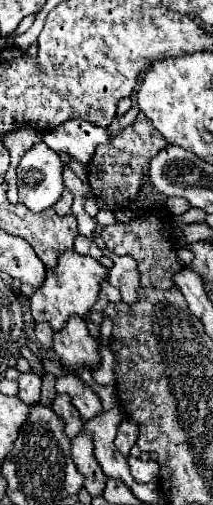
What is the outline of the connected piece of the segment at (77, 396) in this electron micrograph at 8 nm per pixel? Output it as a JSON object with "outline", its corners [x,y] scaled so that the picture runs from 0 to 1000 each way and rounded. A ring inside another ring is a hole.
{"outline":[[[296,745],[268,749],[268,776],[286,780],[324,780],[343,804],[380,816],[390,832],[418,832],[437,824],[455,824],[465,816],[484,816],[474,808],[474,792],[455,792],[455,780],[362,745]]]}

